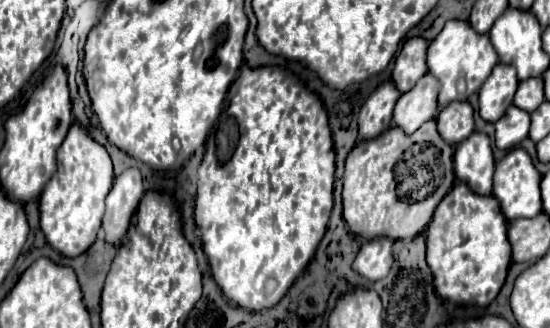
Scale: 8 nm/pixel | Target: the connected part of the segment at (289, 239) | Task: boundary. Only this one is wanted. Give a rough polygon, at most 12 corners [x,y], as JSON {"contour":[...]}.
{"contour":[[242,68],[198,168],[212,276],[276,306],[326,232],[320,98]]}

